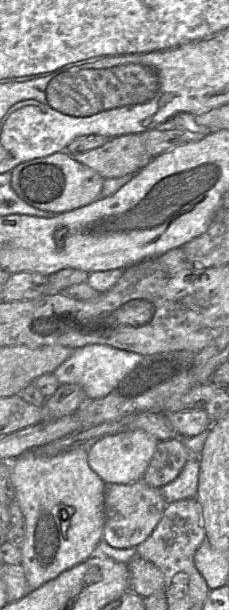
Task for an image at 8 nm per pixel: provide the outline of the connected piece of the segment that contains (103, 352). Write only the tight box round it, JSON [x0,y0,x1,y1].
[52,344,142,399]

